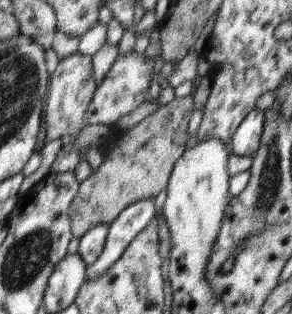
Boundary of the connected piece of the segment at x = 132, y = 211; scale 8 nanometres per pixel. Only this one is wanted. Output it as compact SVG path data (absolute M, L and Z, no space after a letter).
M153 197L142 198L141 201L136 201L123 209L108 226L103 251L91 265L87 266L87 280L94 280L103 275L121 257L130 241L158 217L158 214Z

